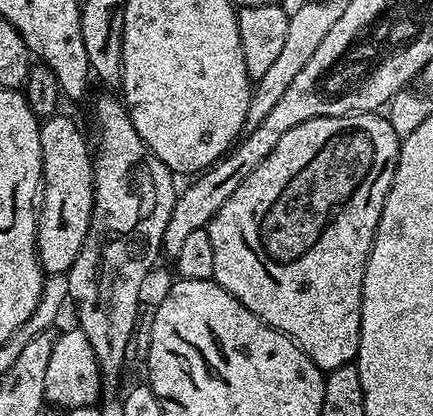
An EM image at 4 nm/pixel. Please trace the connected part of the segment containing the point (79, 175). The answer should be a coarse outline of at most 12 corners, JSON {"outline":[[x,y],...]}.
{"outline":[[63,112],[42,119],[35,248],[66,275],[91,227],[89,138]]}

